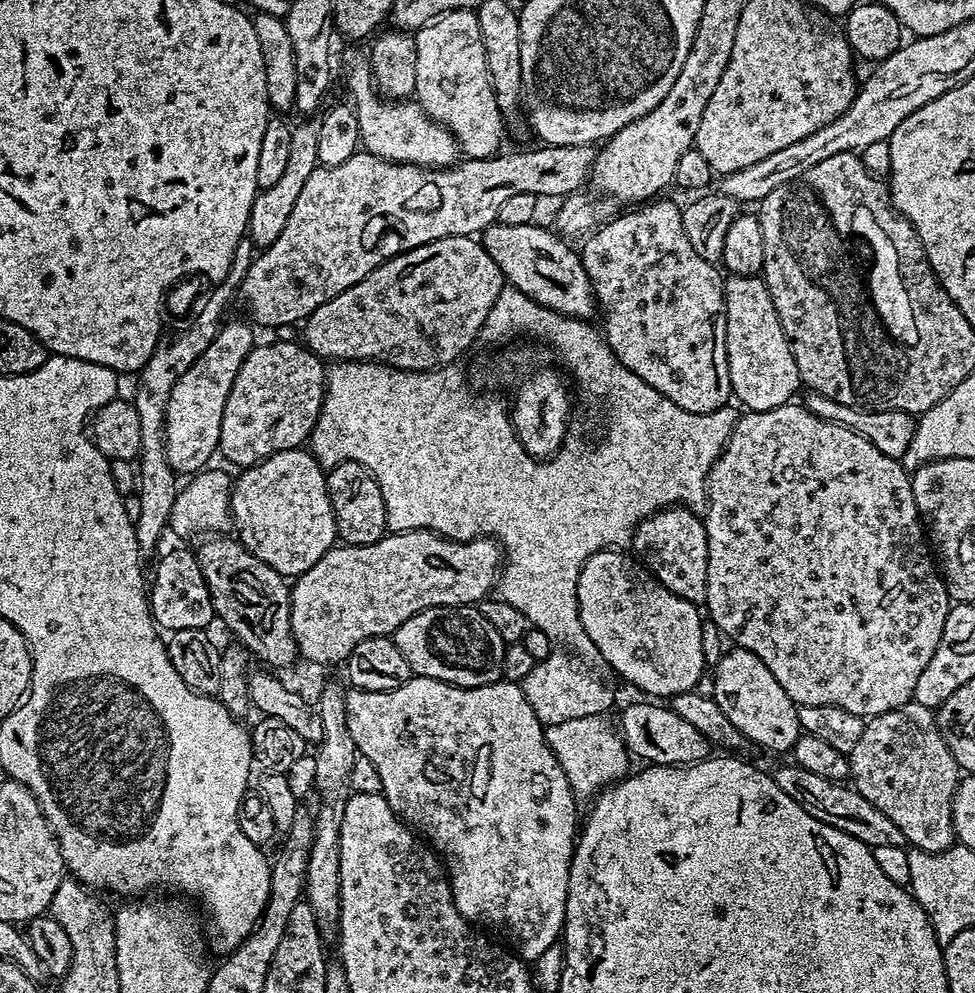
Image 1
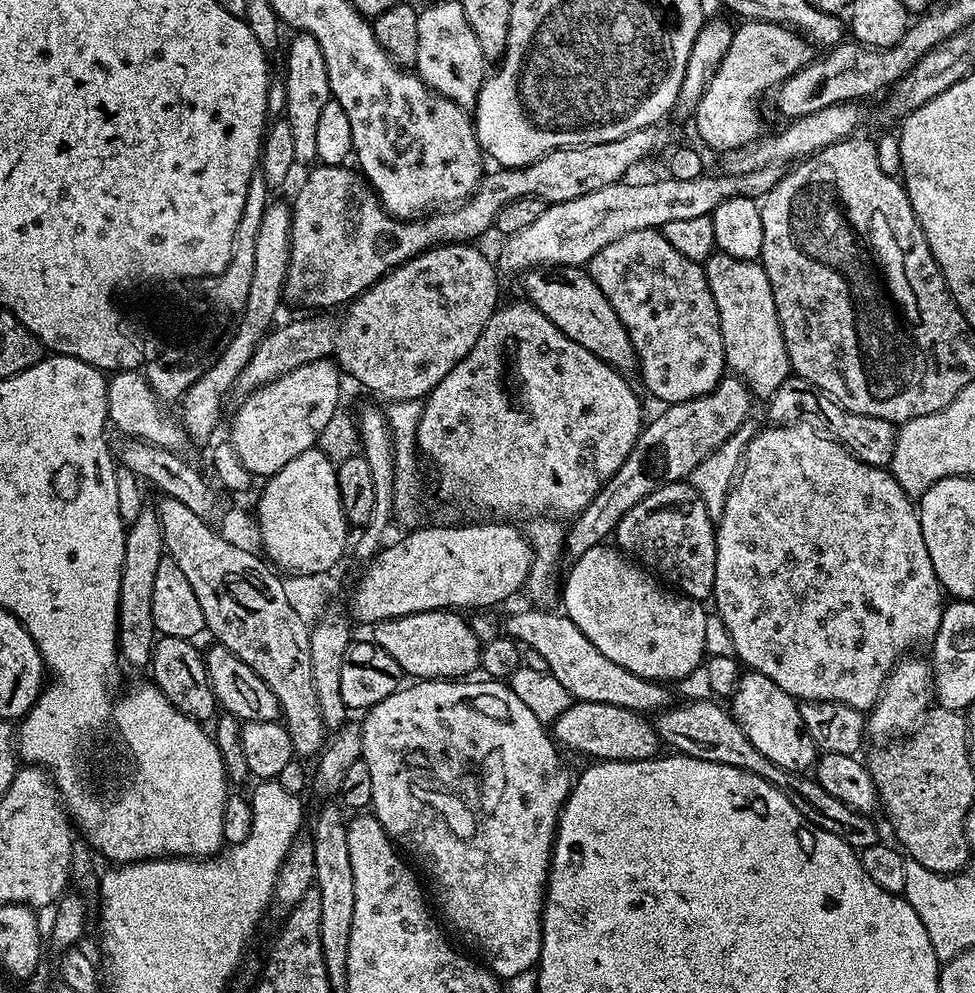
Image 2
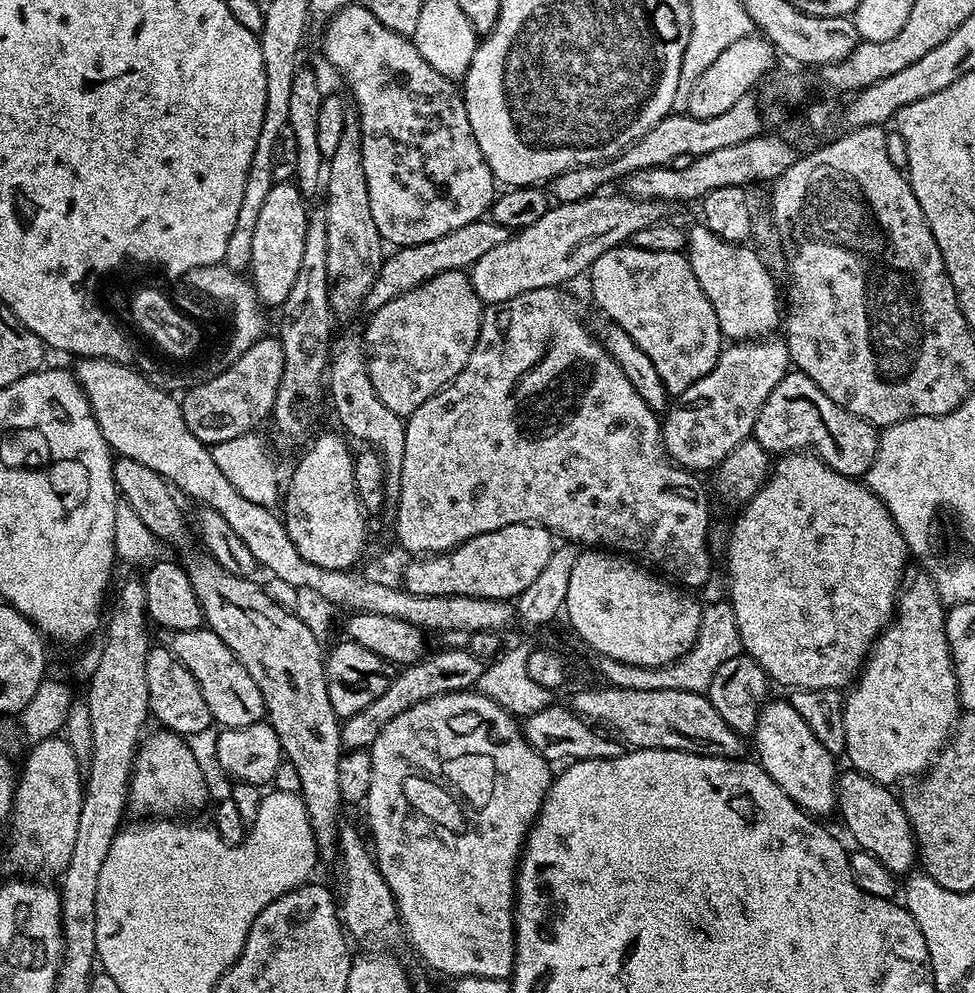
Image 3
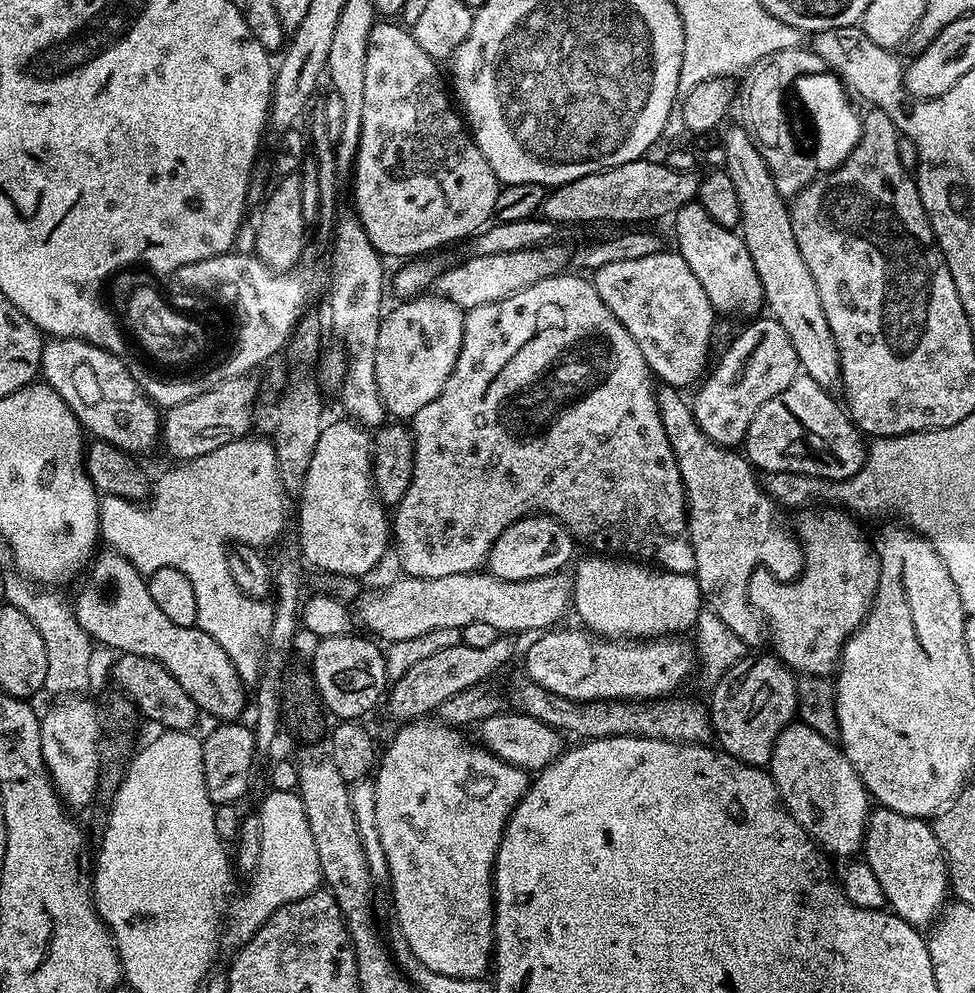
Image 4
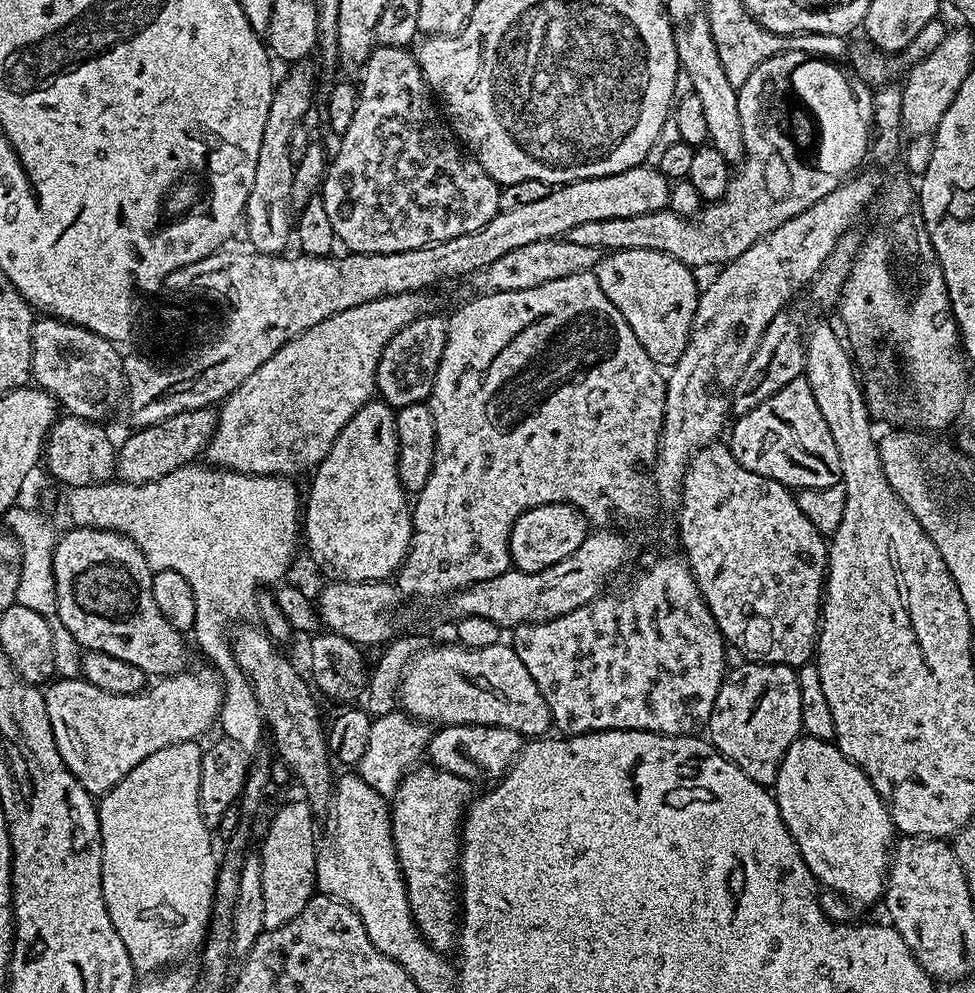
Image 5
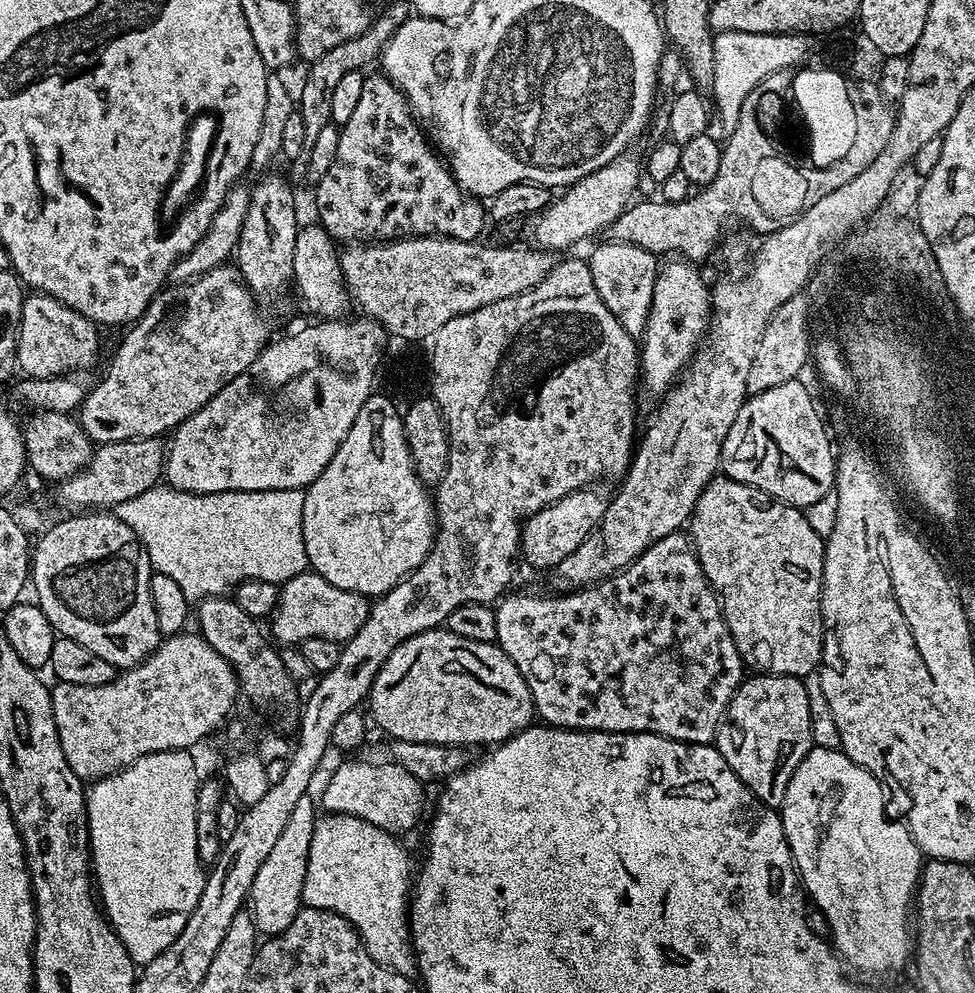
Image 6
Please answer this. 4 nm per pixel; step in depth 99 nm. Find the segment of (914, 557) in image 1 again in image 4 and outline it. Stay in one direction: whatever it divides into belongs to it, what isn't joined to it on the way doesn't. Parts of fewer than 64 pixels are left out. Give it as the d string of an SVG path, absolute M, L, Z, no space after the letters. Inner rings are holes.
M812 506L797 516L800 517L794 523L794 535L800 541L804 569L795 580L787 582L776 579L767 568L756 569L748 582L748 603L766 621L767 631L768 628L772 631L774 655L787 668L806 676L828 676L837 671L840 649L863 622L870 607L869 593L864 593L860 585L860 571L864 559L870 556L870 544L864 541L864 532L856 525L857 517L843 507Z

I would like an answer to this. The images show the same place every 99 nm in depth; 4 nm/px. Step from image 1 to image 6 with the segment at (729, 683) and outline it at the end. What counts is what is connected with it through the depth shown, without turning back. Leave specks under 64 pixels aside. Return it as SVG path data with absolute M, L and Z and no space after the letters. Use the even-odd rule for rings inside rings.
M813 747L798 762L790 782L786 786L784 802L778 809L778 819L784 824L784 833L788 839L788 845L792 851L792 860L796 863L796 873L800 876L800 882L807 899L816 903L818 911L824 915L828 923L827 935L837 956L849 969L861 972L864 976L884 976L887 972L896 972L904 963L910 960L910 909L914 904L914 893L918 887L919 870L922 866L922 853L914 838L908 833L907 823L899 819L888 820L884 813L884 796L886 800L886 789L872 773L866 771L862 766L855 764L842 750L835 748Z

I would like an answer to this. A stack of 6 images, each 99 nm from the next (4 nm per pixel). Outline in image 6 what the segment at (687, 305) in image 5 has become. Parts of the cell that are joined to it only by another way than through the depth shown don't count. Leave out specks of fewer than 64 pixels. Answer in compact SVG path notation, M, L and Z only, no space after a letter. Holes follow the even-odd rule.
M600 242L592 256L587 257L587 262L594 278L594 290L598 290L598 298L606 310L610 310L610 314L622 322L633 338L643 337L648 314L652 311L652 295L658 275L657 257L638 246L622 242Z

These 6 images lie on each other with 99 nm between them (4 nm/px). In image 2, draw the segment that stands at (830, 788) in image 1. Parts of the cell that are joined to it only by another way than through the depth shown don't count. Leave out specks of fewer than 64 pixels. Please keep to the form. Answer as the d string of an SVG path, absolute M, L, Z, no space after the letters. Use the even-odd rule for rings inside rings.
M711 699L680 703L663 709L654 720L656 732L667 747L668 744L672 747L669 749L675 750L681 756L693 756L706 762L718 762L734 766L738 770L753 772L755 776L760 776L782 794L786 794L798 814L802 814L818 828L828 830L830 834L838 834L838 838L842 838L842 842L846 842L854 850L874 846L881 839L869 813L855 812L853 808L846 806L846 802L834 798L834 794L826 794L826 790L822 790L820 783L811 775L787 772L782 766L770 762L770 758L766 758L766 754L762 754L762 750L758 750L758 746L754 746L750 738L746 738L742 726L738 726L727 707L719 708Z

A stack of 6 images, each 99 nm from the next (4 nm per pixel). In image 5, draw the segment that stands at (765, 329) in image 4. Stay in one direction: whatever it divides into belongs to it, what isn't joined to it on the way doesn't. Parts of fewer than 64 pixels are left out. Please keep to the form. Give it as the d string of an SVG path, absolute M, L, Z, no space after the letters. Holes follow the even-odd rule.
M787 311L780 312L770 322L770 326L766 326L750 362L746 362L746 370L742 370L736 383L736 390L730 397L731 411L737 417L742 417L750 410L754 410L754 406L778 394L782 386L804 375L805 337L802 335L802 330L800 334L795 318L788 315Z

